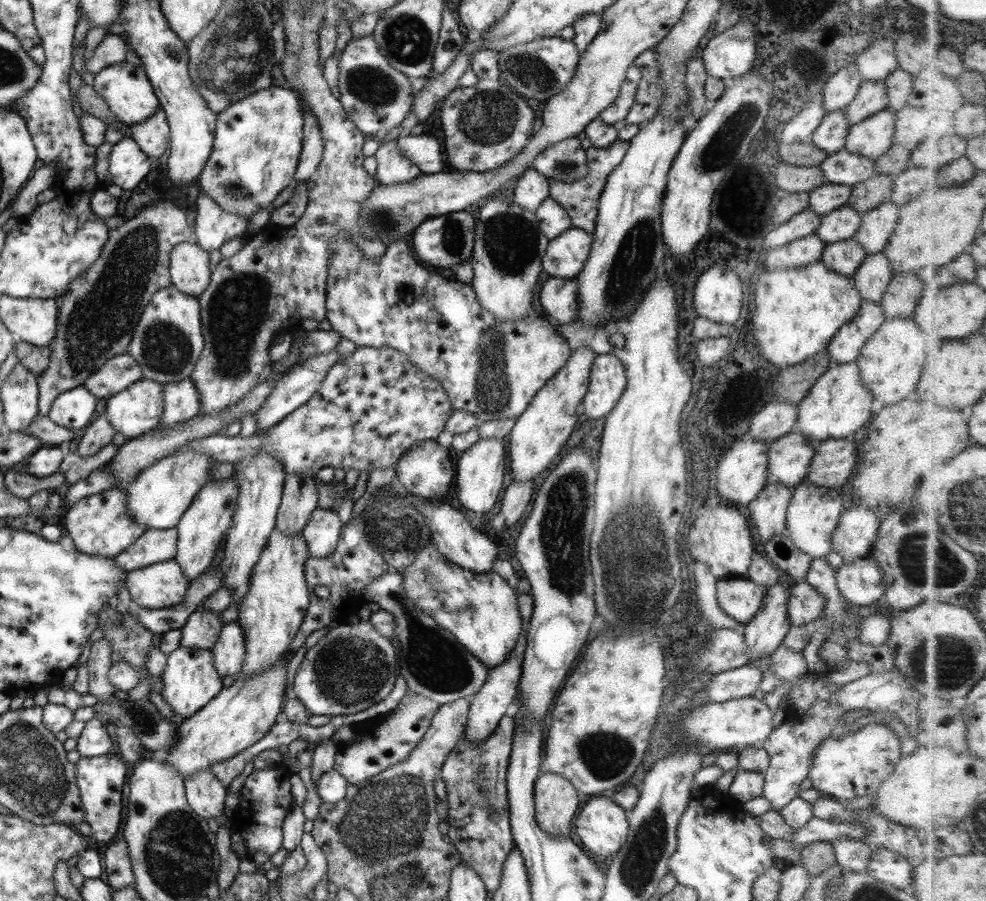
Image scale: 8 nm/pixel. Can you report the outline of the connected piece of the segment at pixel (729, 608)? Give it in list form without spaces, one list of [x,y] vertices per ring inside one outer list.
[[[723,578],[716,581],[718,607],[734,622],[747,624],[761,608],[764,589],[749,578]]]

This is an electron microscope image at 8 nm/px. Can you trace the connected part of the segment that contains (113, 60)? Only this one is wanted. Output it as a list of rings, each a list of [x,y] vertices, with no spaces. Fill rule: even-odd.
[[[105,34],[93,50],[93,55],[84,62],[85,70],[91,74],[97,74],[106,66],[124,62],[126,46],[128,45],[121,36]]]

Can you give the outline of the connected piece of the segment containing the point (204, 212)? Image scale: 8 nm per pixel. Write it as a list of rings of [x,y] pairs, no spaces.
[[[199,196],[196,199],[196,215],[192,226],[192,241],[201,250],[219,250],[220,246],[235,238],[244,236],[247,228],[247,217],[225,212],[209,197]]]

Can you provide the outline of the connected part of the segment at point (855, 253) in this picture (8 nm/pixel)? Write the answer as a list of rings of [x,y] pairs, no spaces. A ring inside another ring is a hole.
[[[852,237],[826,244],[820,262],[827,270],[833,270],[835,274],[850,278],[865,258],[865,250]]]

